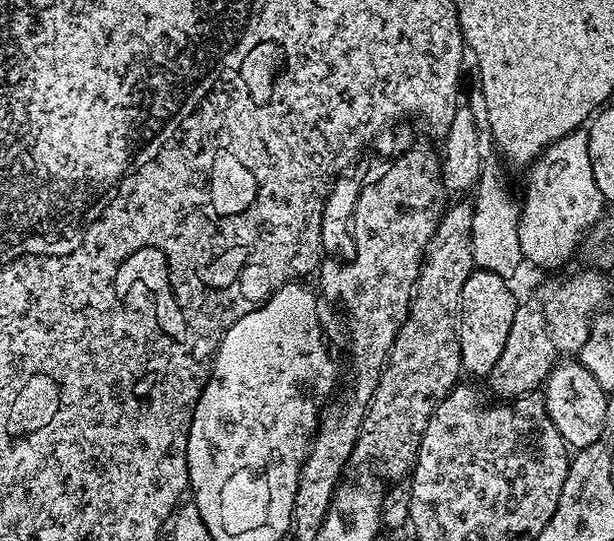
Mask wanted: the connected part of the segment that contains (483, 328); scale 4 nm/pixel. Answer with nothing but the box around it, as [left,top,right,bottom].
[460,269,518,377]

